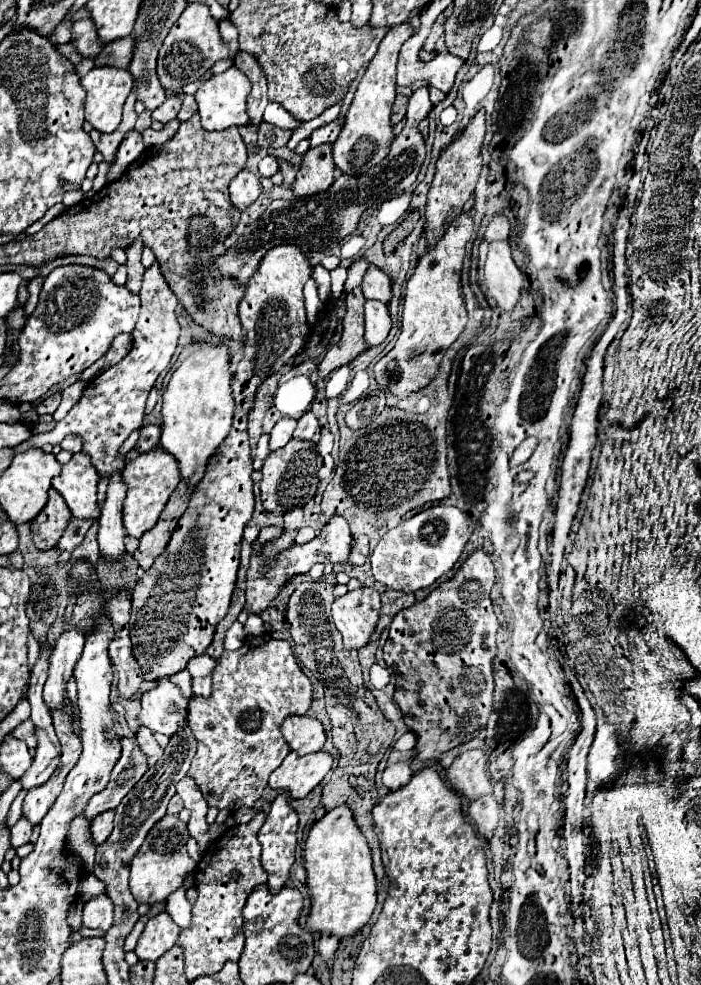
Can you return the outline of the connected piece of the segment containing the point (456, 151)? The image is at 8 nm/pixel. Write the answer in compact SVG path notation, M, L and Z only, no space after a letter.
M480 109L470 125L464 129L462 135L458 135L440 155L436 161L436 175L430 185L428 193L428 205L426 205L426 223L424 223L424 235L428 241L428 247L436 247L436 243L444 237L450 223L466 209L468 199L474 195L474 185L478 181L480 169L482 169L482 157L480 157L480 145L484 141L484 109Z

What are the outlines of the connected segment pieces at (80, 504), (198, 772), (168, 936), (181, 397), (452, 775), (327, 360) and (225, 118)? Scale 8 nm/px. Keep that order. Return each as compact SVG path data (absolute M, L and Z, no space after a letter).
M76 453L62 465L62 473L52 479L52 487L64 497L76 519L96 519L100 515L96 503L98 473L86 453Z
M268 635L248 637L238 651L224 651L214 671L214 687L210 697L192 697L188 703L188 727L198 741L196 757L190 765L190 775L200 787L210 807L236 811L240 807L254 807L254 801L262 797L262 789L268 785L268 777L278 769L284 757L290 753L288 743L280 733L280 725L290 715L304 715L312 703L310 679L302 673L294 659L292 645L288 641L276 641Z
M164 911L146 923L144 933L138 939L134 951L140 961L158 961L166 951L170 951L170 947L176 945L178 935L180 935L180 927Z
M198 341L190 343L182 349L176 363L172 365L170 373L164 379L162 389L162 447L170 455L176 457L180 465L180 473L186 481L190 481L190 487L198 485L198 481L204 477L206 463L210 455L220 447L220 443L226 439L232 427L232 413L234 413L234 399L232 399L232 373L230 373L230 349L224 343L210 343L210 341Z
M466 751L454 763L448 767L448 781L454 785L454 789L468 797L470 801L476 801L484 795L492 795L492 783L488 777L488 767L486 767L486 755L484 751Z
M356 287L346 295L346 317L344 317L344 335L342 341L328 351L328 355L318 365L318 375L328 377L334 369L348 365L356 355L364 353L364 295L362 289Z
M234 65L226 69L220 75L212 75L206 79L198 91L194 93L194 99L198 103L198 113L202 117L202 127L206 131L222 131L232 125L248 125L248 115L246 115L246 99L250 95L250 81L248 77L236 69Z

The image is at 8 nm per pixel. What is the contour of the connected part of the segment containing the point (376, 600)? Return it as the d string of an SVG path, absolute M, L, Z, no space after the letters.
M358 587L338 597L332 605L332 617L344 637L344 649L358 651L368 645L380 613L380 595L372 587Z

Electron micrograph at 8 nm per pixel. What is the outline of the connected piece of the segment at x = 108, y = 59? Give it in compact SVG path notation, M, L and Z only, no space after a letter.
M124 37L118 39L114 43L108 43L102 53L98 55L98 59L94 61L96 67L120 67L126 69L132 61L132 53L134 53L134 37Z

